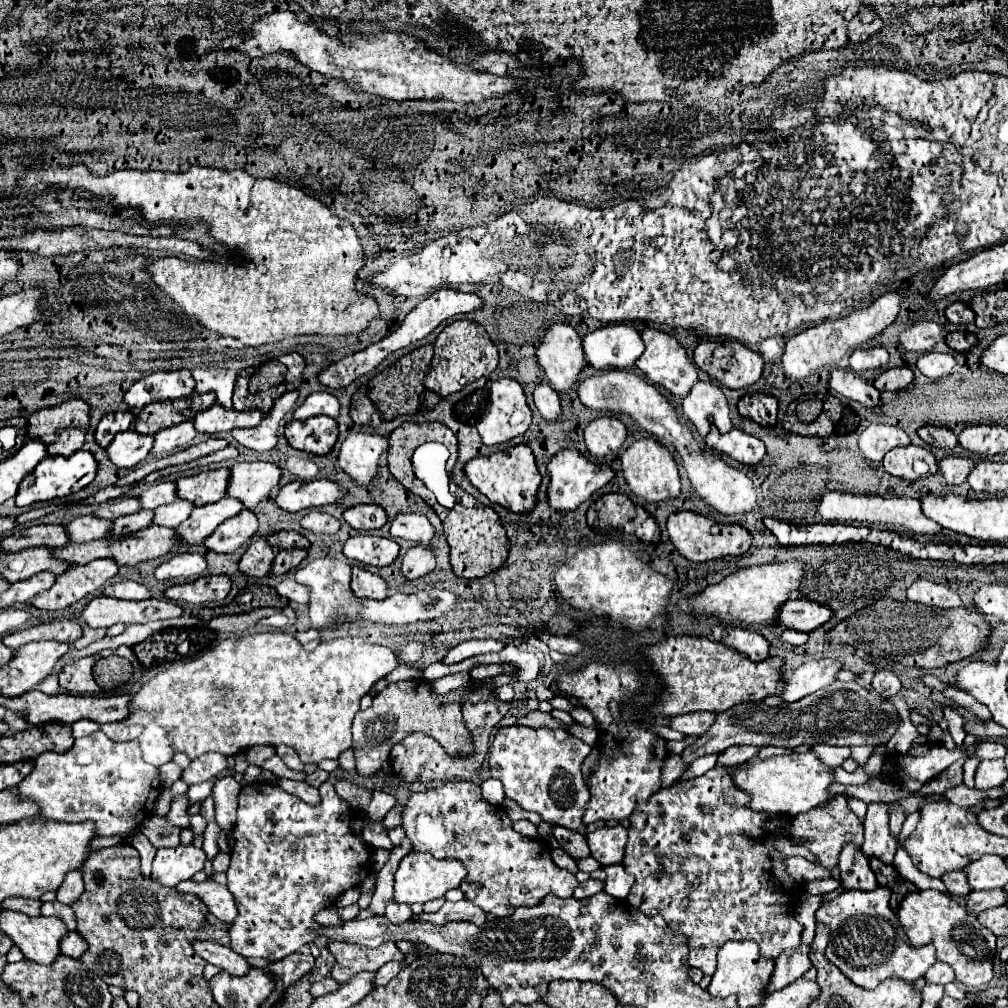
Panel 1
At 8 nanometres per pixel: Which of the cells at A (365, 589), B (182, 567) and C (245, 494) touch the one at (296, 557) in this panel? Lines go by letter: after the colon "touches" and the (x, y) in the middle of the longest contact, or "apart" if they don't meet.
A: apart
B: apart
C: apart

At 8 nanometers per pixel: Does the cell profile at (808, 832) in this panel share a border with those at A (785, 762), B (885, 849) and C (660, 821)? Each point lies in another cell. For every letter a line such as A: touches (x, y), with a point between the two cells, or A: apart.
A: touches (815, 808)
B: touches (863, 833)
C: touches (791, 827)

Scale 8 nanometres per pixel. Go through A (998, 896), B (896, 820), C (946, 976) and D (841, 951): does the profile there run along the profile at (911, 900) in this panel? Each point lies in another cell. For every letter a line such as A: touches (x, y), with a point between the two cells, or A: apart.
A: touches (969, 910)
B: apart
C: touches (949, 965)
D: touches (909, 940)

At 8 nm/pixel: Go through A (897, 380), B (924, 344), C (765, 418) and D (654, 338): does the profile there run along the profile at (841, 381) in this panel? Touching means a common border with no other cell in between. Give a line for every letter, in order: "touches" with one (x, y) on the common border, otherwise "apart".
A: touches (876, 387)
B: apart
C: apart
D: apart

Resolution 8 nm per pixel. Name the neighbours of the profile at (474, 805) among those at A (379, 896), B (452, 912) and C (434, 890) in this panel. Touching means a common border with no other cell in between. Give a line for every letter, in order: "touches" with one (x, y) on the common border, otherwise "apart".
A: touches (410, 842)
B: touches (477, 906)
C: touches (444, 859)

